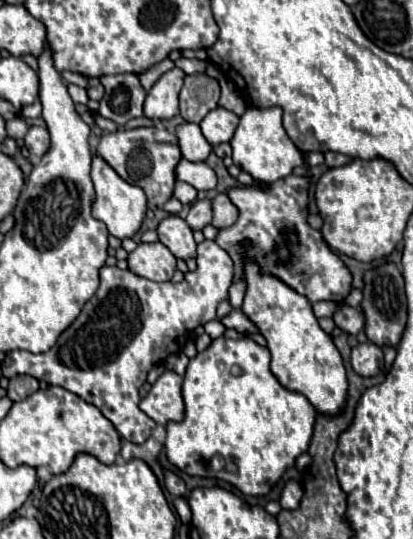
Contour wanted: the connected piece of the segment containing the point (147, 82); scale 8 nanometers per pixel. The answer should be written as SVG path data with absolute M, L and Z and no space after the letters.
M163 59L161 63L157 63L155 67L151 67L149 71L145 71L145 73L141 73L139 75L139 79L141 79L141 85L149 91L155 83L157 83L157 79L163 75L163 73L167 73L169 69L173 69L175 67L175 63L171 61L171 59Z

